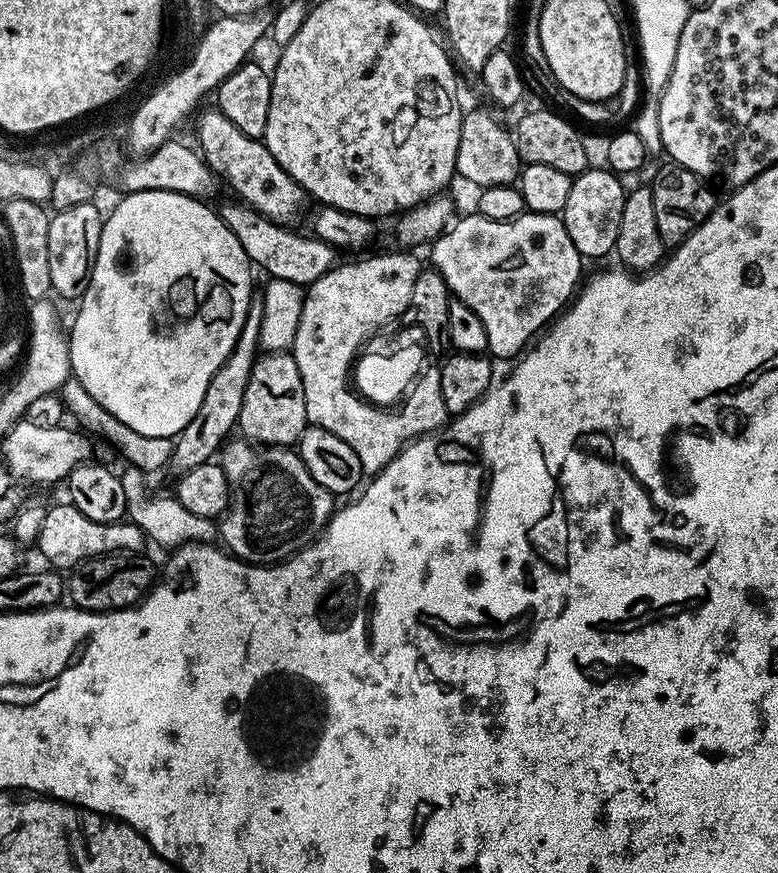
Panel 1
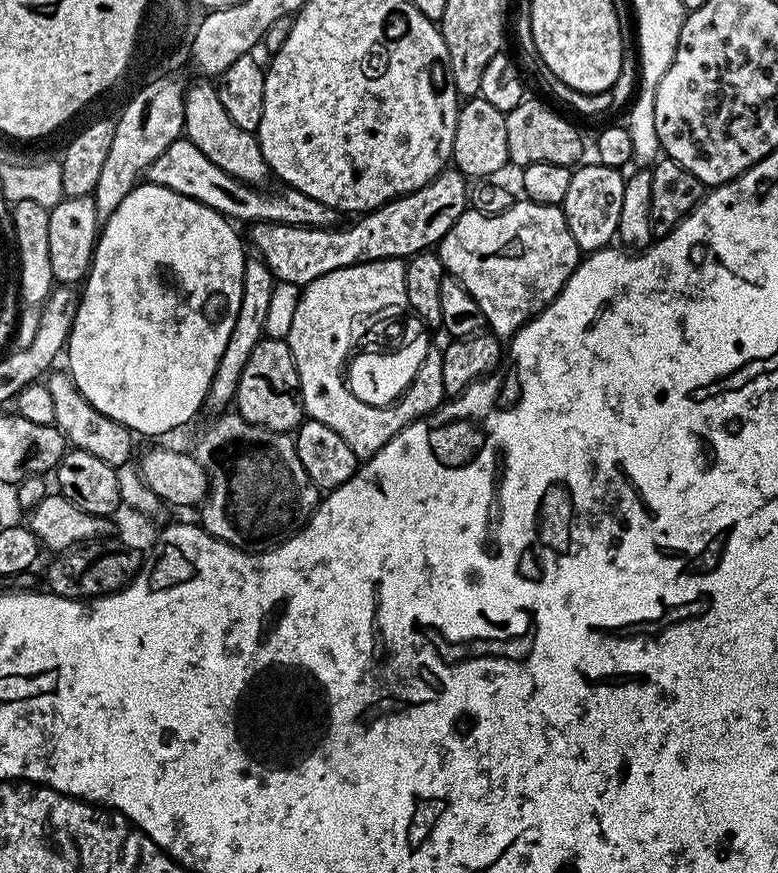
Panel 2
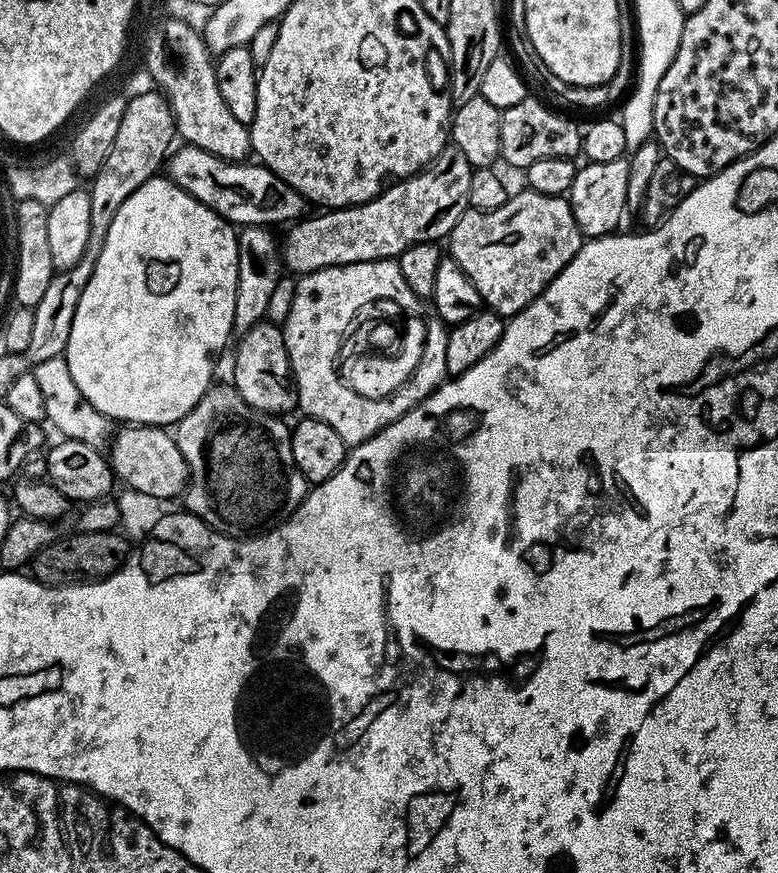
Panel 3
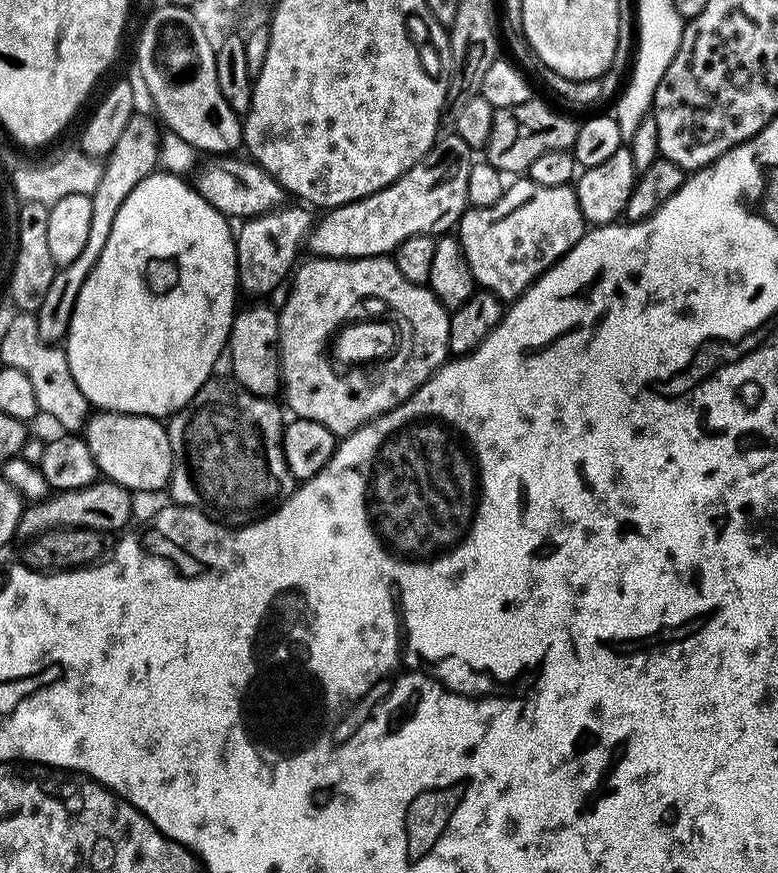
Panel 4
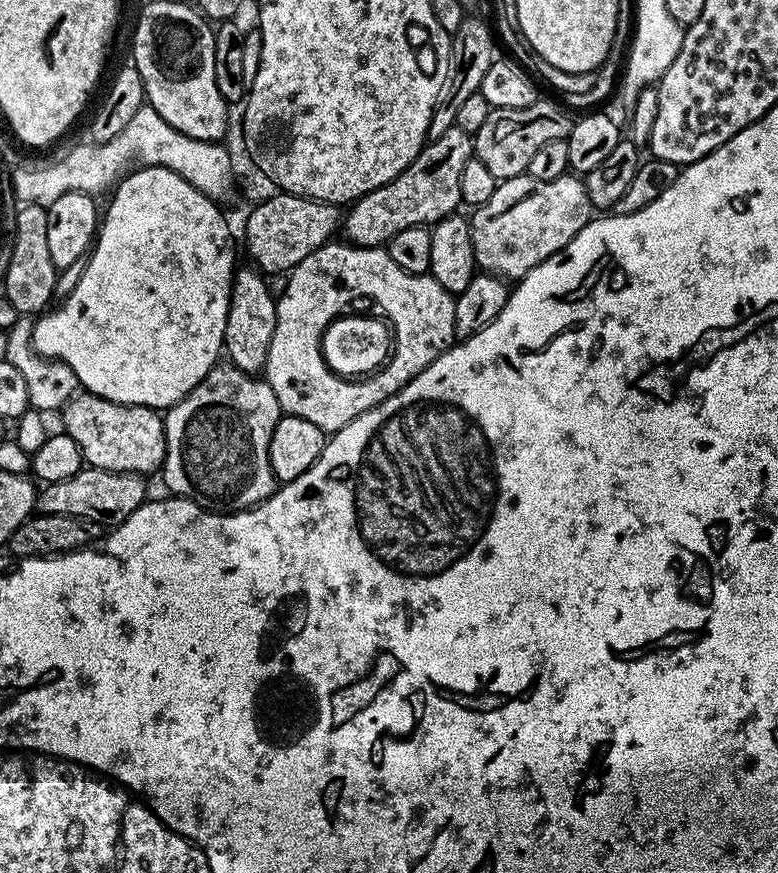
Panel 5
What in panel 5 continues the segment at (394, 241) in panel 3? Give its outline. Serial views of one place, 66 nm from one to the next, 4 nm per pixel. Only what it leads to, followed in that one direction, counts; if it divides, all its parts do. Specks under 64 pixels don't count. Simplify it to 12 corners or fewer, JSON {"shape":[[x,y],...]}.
{"shape":[[473,133],[425,143],[388,184],[347,209],[359,248],[431,226],[462,201]]}

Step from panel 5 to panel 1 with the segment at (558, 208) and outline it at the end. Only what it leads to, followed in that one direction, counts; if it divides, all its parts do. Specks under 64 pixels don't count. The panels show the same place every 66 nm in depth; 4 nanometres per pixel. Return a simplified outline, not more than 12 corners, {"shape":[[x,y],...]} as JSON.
{"shape":[[471,215],[430,264],[511,361],[573,299],[559,215]]}

